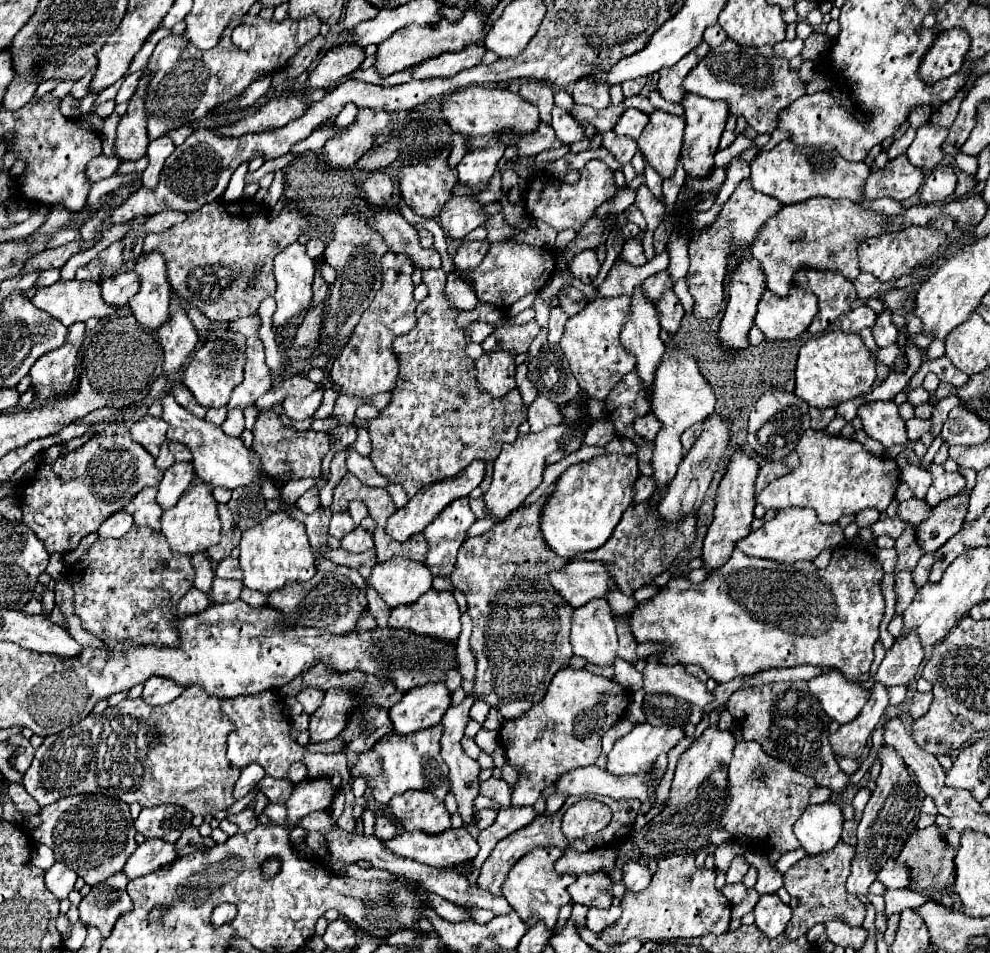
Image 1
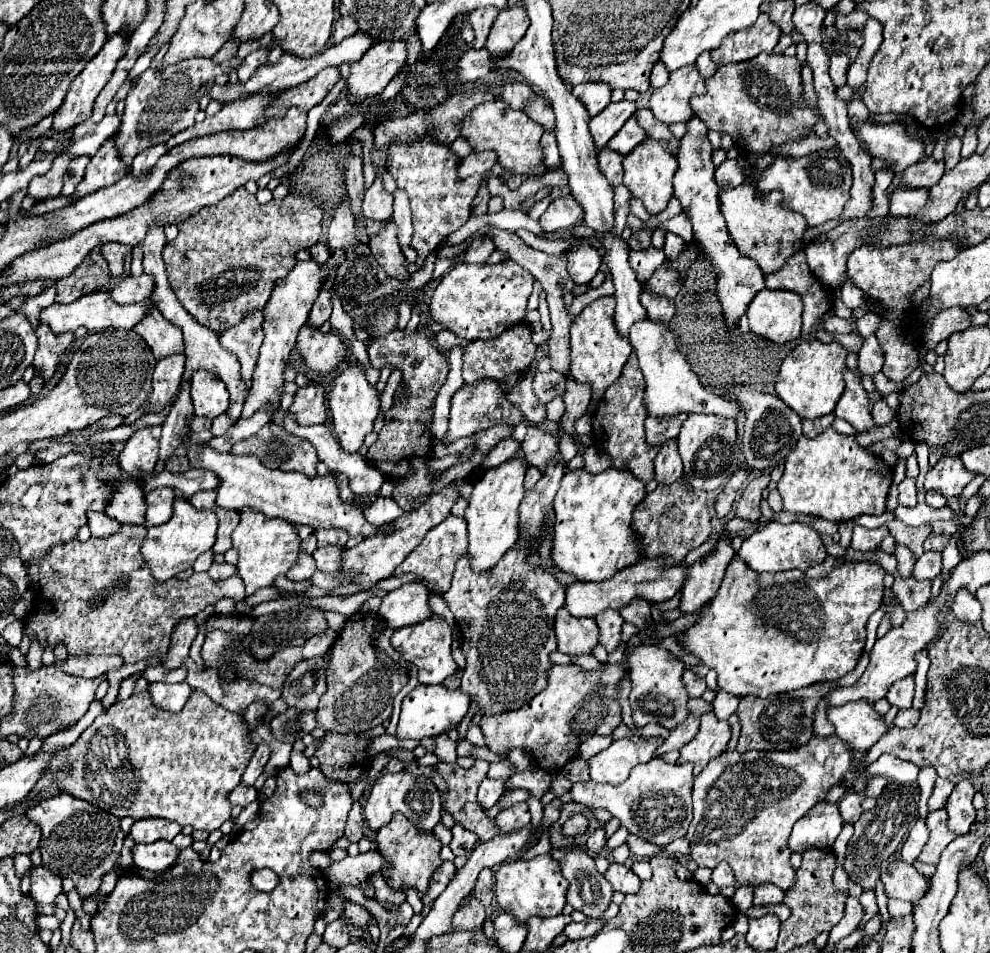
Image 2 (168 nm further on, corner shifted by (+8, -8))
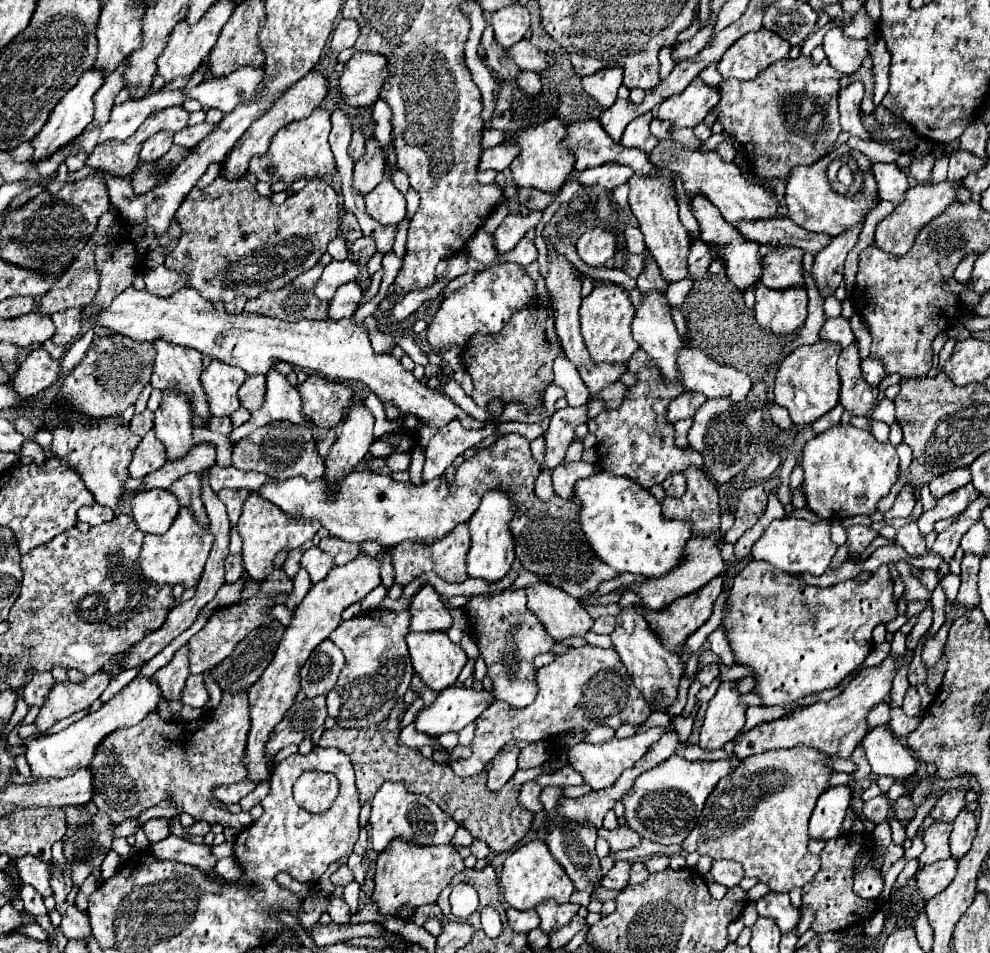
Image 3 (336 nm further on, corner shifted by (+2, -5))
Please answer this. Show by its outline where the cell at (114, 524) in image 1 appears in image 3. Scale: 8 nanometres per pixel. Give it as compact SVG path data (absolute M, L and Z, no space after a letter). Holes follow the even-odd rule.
M93 504L93 506L79 510L79 522L87 522L89 526L99 526L103 522L111 522L111 518L115 518L115 512L101 504Z

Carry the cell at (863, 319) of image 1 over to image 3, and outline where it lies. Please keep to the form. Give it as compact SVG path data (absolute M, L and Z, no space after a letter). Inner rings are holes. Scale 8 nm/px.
M839 316L839 318L831 318L821 326L821 338L823 340L831 340L831 342L839 342L843 348L849 346L851 342L855 342L855 334L849 326L849 320Z

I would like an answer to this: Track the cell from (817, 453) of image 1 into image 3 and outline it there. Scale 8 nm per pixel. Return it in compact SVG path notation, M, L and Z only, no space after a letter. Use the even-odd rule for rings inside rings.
M835 424L803 446L801 466L805 480L799 486L807 508L825 520L843 520L857 514L875 514L877 502L885 498L899 476L899 456L895 446L881 444L867 430Z

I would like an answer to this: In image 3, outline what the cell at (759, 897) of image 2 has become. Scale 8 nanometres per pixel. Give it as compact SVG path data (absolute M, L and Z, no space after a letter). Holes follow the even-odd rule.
M773 890L765 894L761 900L757 900L757 912L765 918L775 918L781 932L789 932L799 922L799 910L791 906L789 894L775 894Z

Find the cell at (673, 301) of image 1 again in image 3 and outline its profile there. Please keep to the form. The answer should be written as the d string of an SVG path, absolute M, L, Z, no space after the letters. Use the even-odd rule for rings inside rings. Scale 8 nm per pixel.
M647 256L647 266L643 270L643 274L637 278L637 288L643 292L643 294L649 294L649 292L659 292L659 294L665 294L667 292L667 282L663 282L661 274L659 274L659 266L655 264L655 260L651 256Z

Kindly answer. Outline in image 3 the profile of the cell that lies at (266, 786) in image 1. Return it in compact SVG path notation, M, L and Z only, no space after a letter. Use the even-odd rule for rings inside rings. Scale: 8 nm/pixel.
M237 782L229 786L217 786L215 788L215 798L219 798L225 804L237 804L241 798L245 798L249 792L255 790L255 782Z

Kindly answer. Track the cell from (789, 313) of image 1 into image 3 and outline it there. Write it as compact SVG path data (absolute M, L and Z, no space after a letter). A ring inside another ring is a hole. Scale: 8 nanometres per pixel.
M755 286L755 318L759 324L771 324L769 330L781 336L791 336L799 328L803 328L807 318L807 292L801 286L787 288L787 290L767 290L767 286Z

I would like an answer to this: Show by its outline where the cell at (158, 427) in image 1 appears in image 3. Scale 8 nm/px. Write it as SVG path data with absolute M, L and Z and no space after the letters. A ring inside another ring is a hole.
M147 432L139 446L135 448L133 460L129 464L131 478L143 478L155 470L159 470L167 460L167 452L163 450L163 442L155 438L155 432Z

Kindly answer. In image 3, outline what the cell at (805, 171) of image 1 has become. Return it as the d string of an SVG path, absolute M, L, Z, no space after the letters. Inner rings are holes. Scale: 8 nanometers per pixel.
M845 144L835 152L823 156L819 162L813 162L811 166L795 166L795 170L791 170L785 182L785 188L787 188L785 200L791 212L791 220L809 232L823 232L829 236L839 236L849 226L861 222L867 216L867 212L875 206L875 196L877 196L875 194L877 184L871 172L869 158L865 158L857 150L847 148ZM835 156L839 170L837 170L837 180L831 184L827 172Z

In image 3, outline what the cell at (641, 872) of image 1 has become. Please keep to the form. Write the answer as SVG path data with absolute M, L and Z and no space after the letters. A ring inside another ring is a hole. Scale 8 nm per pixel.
M615 862L615 866L603 876L603 886L609 890L623 890L629 884L629 862Z

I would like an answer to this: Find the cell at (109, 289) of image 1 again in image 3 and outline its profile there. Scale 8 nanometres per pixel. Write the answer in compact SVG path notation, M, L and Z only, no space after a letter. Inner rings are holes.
M157 266L151 270L145 270L145 290L155 296L171 296L173 292L185 288L187 274L179 274L173 270L167 270L165 266Z

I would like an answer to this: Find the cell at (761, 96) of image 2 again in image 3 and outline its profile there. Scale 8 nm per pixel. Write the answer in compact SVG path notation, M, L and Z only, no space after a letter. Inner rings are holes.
M809 56L795 60L783 58L755 80L727 80L719 84L719 104L713 114L723 130L731 132L745 148L751 170L757 176L785 180L795 166L807 166L819 160L837 140L841 132L837 94L841 72L825 58L821 64L811 64Z

